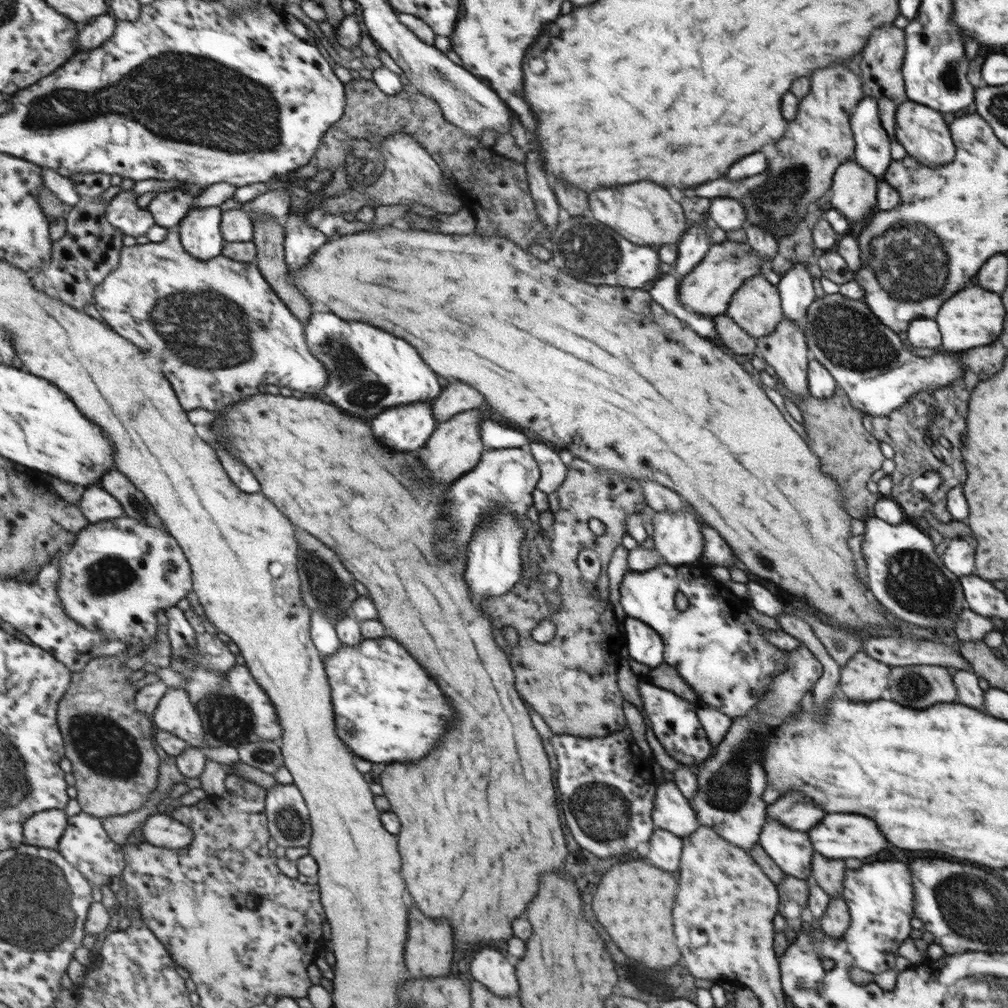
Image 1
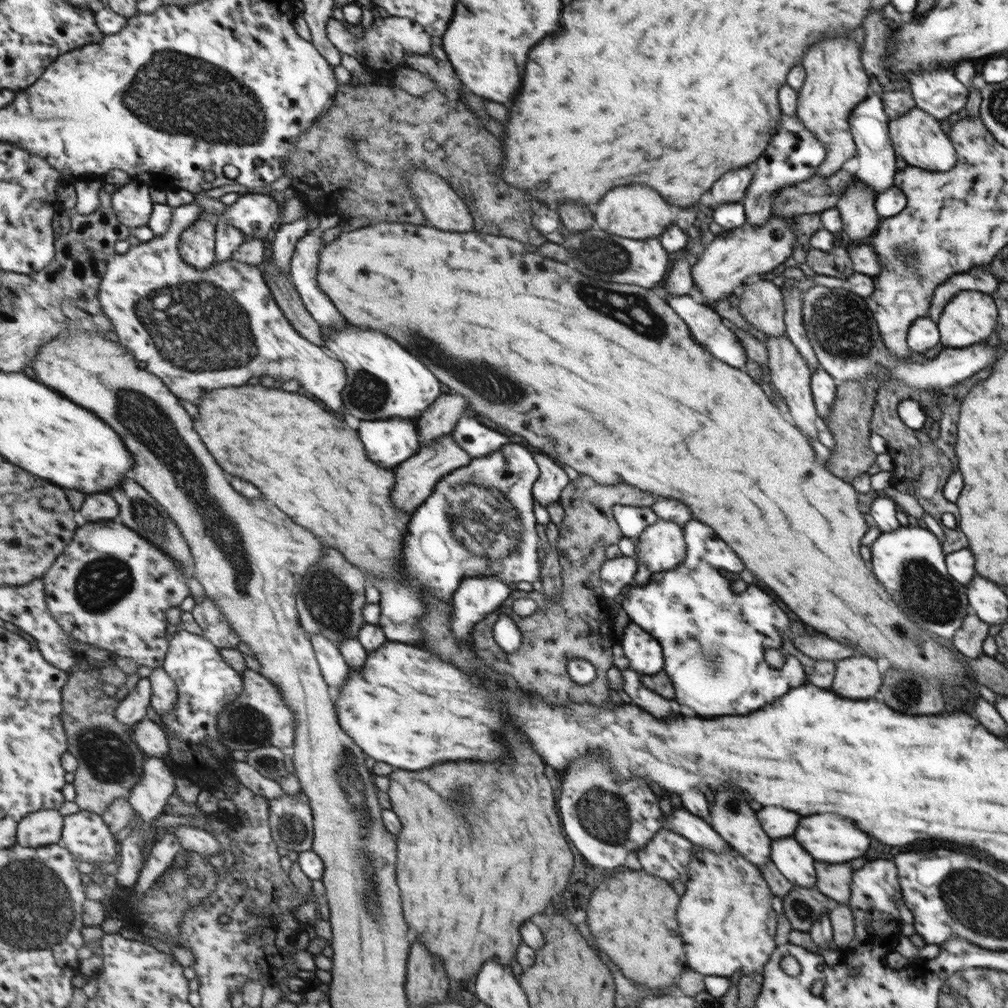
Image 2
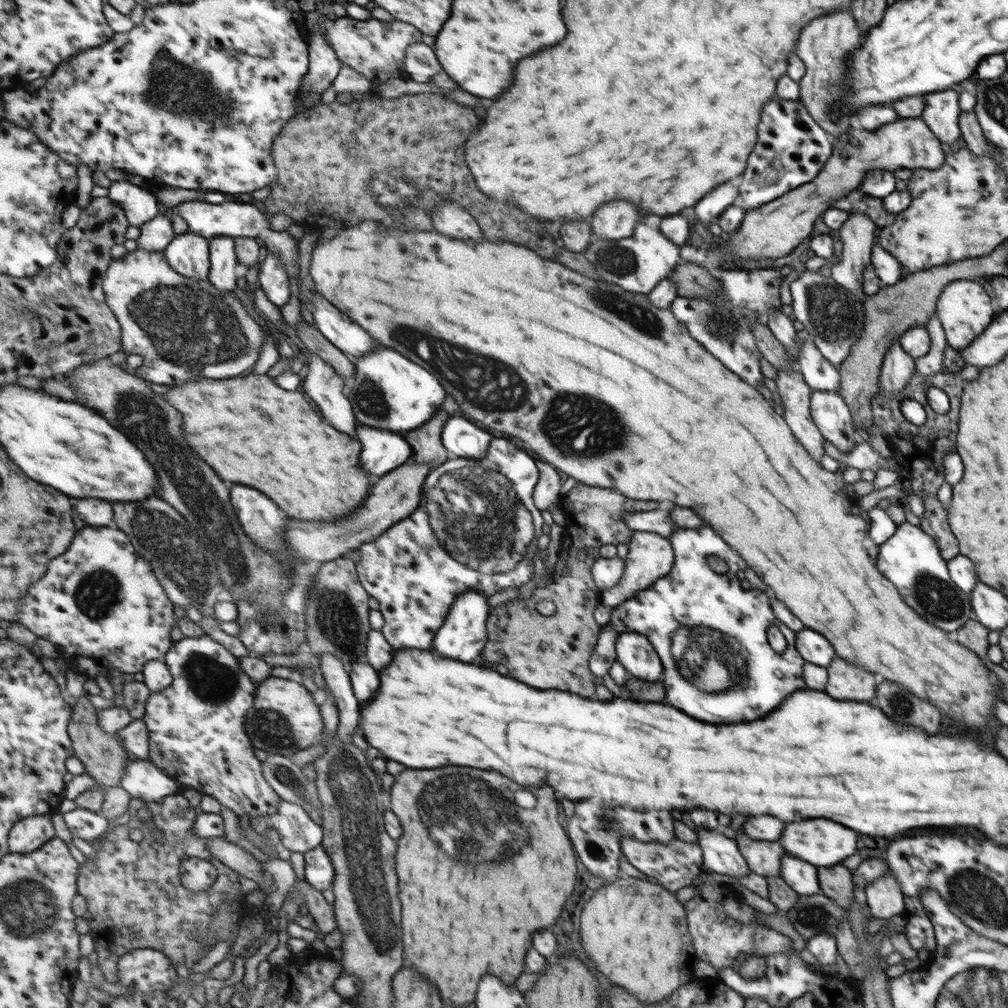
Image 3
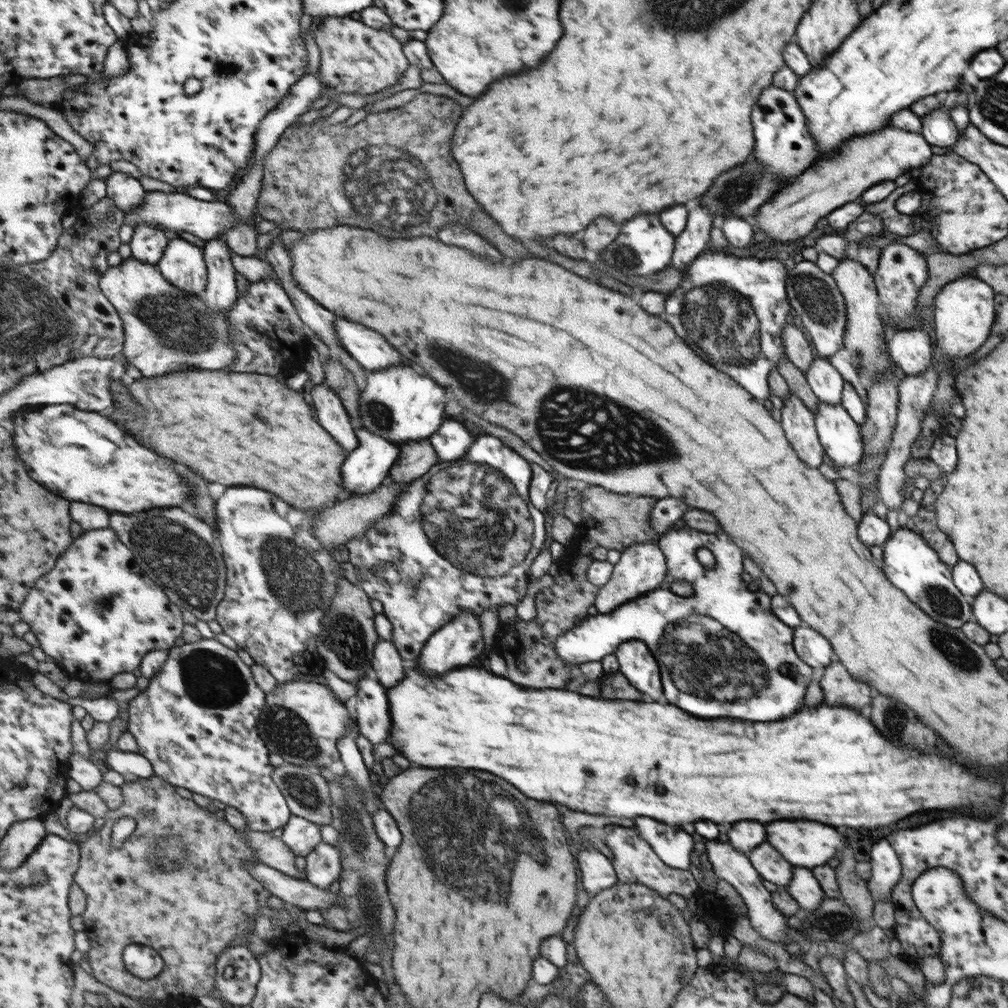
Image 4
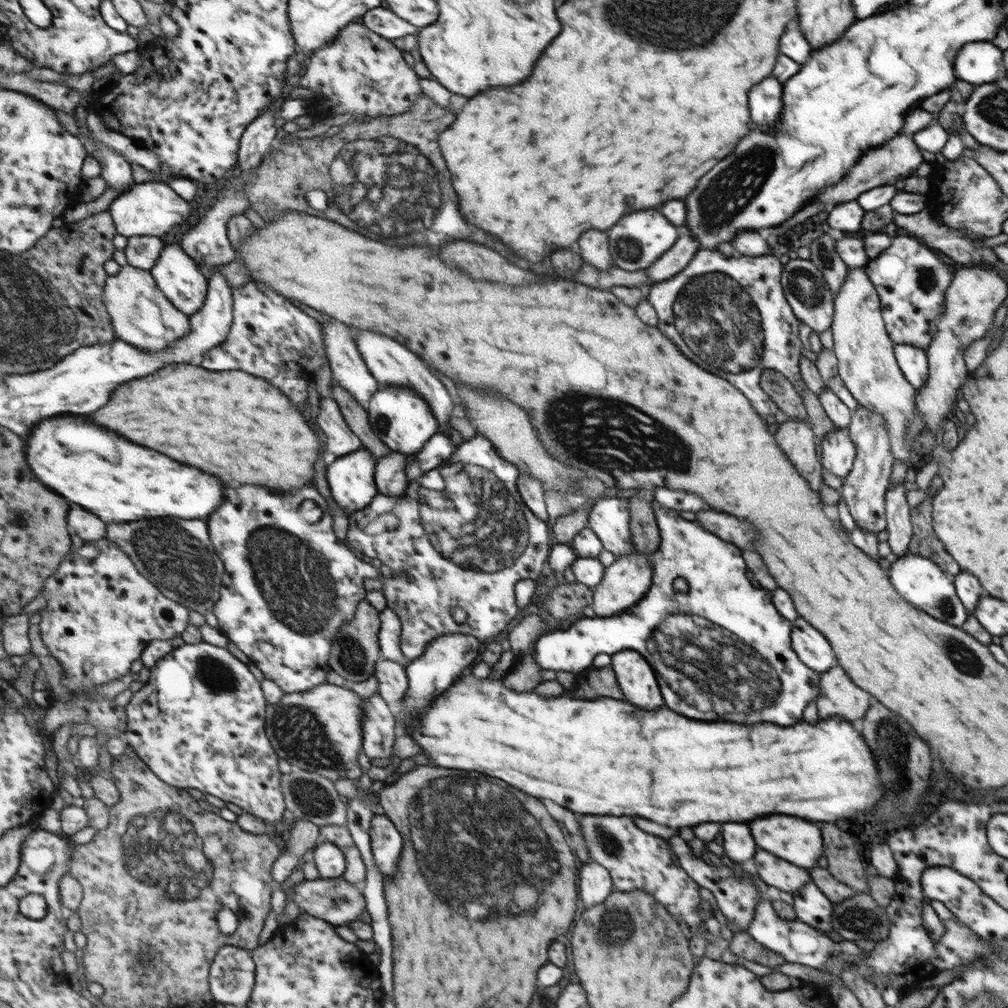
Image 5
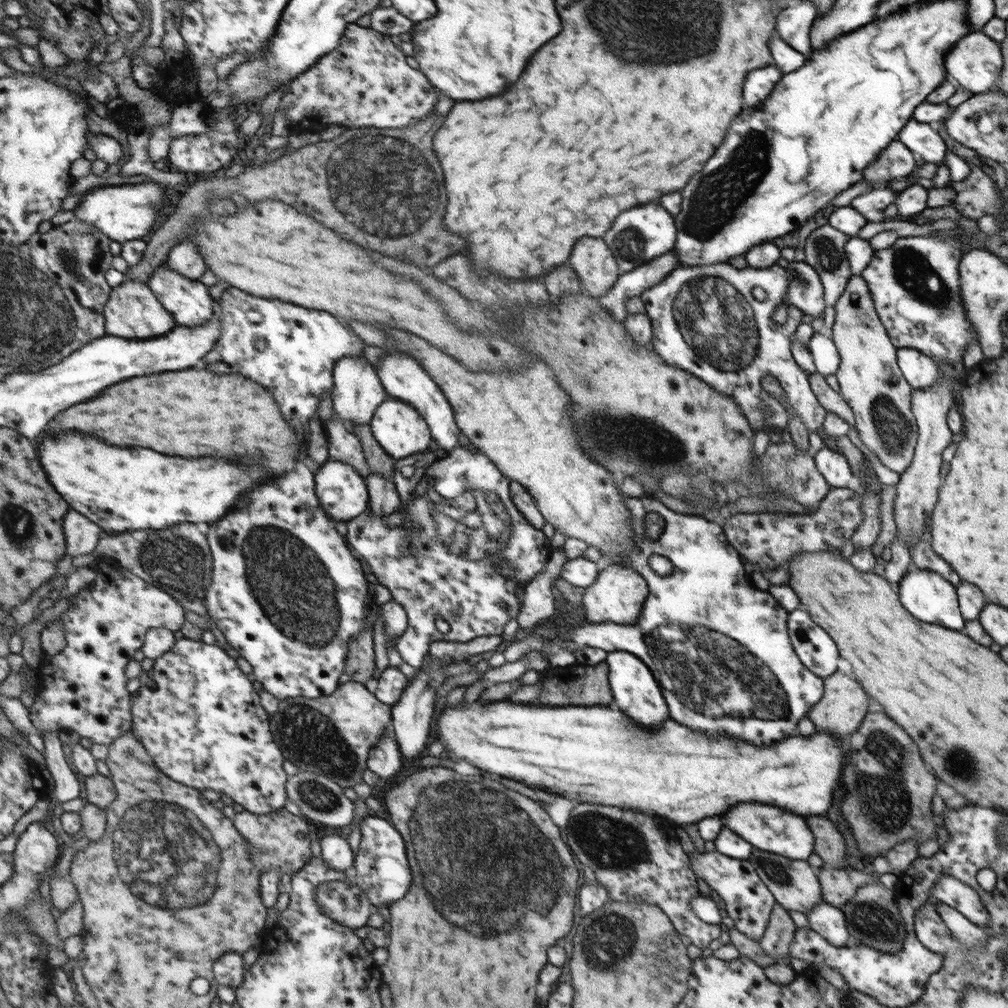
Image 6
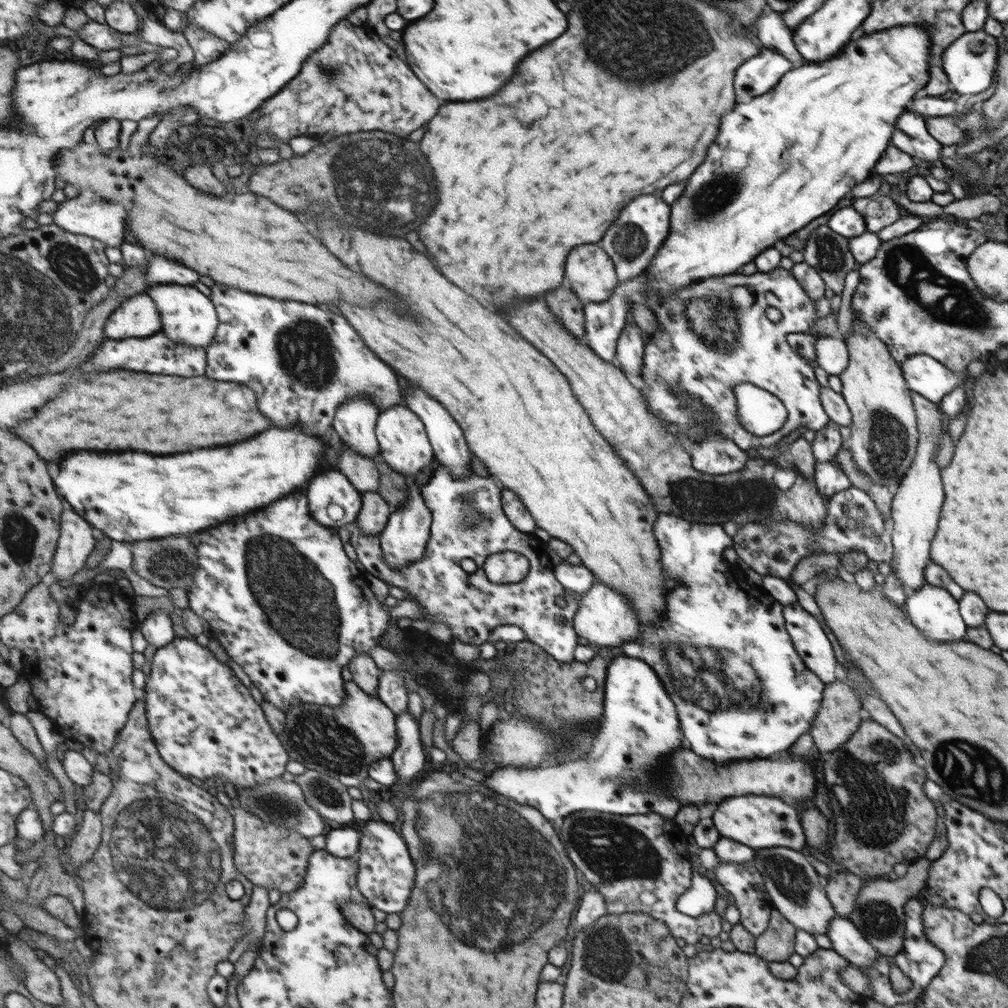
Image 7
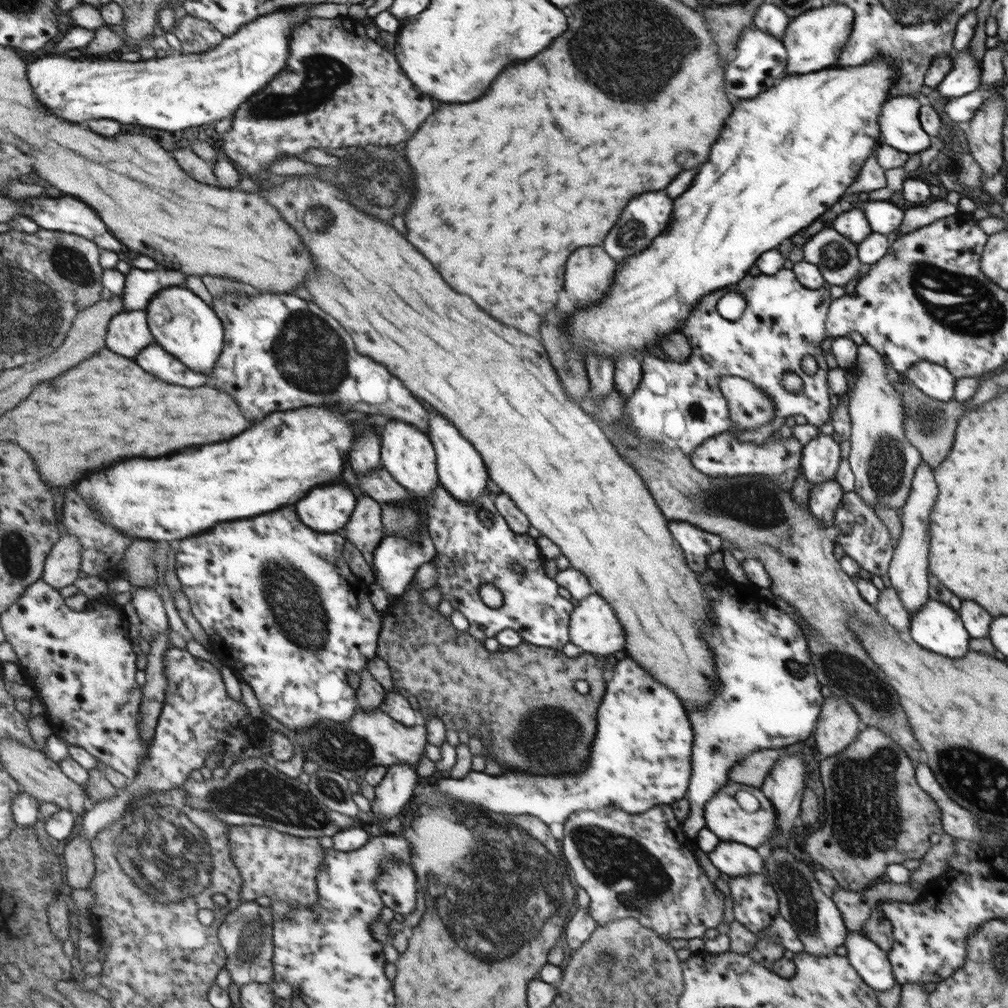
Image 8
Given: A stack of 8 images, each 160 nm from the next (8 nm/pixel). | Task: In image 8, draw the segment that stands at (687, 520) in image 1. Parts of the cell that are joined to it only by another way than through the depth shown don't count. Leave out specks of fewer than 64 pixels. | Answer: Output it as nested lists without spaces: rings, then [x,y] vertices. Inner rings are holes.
[[[592,593],[573,608],[569,618],[569,630],[572,644],[579,646],[584,653],[612,654],[626,646],[626,634],[622,624],[618,622],[612,606],[603,596]]]

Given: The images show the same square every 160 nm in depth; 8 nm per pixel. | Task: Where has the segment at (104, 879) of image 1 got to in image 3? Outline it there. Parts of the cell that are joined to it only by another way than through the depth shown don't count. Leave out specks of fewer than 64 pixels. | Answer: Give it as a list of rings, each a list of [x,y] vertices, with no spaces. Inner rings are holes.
[[[79,807],[64,814],[71,833],[86,840],[88,843],[105,837],[112,830],[112,823],[108,817],[100,816],[92,809]]]

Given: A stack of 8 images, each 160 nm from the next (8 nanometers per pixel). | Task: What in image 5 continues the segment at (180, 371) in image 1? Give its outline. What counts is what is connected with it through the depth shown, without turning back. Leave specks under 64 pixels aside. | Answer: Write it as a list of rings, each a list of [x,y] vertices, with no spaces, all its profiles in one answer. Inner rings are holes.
[[[130,264],[121,267],[121,271],[108,280],[105,300],[113,316],[119,338],[148,353],[168,350],[180,338],[188,336],[193,331],[191,316],[182,312],[168,298],[168,295],[157,284],[152,271]],[[331,394],[329,397],[322,398],[320,408],[318,425],[330,438],[328,450],[332,452],[332,456],[343,457],[359,451],[362,441],[348,424],[339,401]]]

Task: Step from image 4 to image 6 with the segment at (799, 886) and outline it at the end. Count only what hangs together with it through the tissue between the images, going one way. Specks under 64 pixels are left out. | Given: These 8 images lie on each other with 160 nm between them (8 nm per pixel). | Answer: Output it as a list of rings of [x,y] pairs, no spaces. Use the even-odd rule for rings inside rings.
[[[820,901],[806,914],[810,928],[837,947],[850,947],[855,944],[847,929],[847,919],[840,908]]]

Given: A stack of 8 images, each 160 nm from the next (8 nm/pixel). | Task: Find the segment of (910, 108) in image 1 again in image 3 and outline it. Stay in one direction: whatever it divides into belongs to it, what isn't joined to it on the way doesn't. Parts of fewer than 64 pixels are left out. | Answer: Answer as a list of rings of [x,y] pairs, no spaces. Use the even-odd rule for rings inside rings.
[[[920,117],[916,118],[900,118],[896,122],[886,123],[876,128],[872,132],[868,132],[862,128],[849,130],[846,136],[841,136],[838,140],[833,141],[834,151],[831,158],[827,160],[823,170],[816,179],[811,180],[803,186],[788,191],[787,194],[781,196],[780,199],[773,200],[763,204],[760,209],[754,209],[746,212],[740,228],[731,234],[726,240],[726,244],[722,241],[724,256],[721,262],[735,262],[735,260],[757,260],[758,259],[780,259],[789,255],[799,244],[802,244],[806,238],[814,233],[815,222],[820,219],[824,212],[830,208],[830,202],[842,198],[842,196],[858,189],[862,184],[864,175],[872,169],[882,169],[888,172],[895,172],[900,168],[908,168],[910,170],[928,169],[934,170],[944,166],[944,150],[942,150],[942,142],[931,131],[926,121]]]

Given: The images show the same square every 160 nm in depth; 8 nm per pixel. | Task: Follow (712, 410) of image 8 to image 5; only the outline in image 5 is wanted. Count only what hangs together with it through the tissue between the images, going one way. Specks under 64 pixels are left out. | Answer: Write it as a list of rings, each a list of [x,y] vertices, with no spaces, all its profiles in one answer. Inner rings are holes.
[[[699,250],[690,264],[676,274],[672,279],[654,283],[650,286],[650,293],[646,298],[653,304],[659,321],[658,328],[664,328],[674,344],[686,350],[690,348],[692,360],[696,364],[704,364],[704,368],[715,375],[721,374],[754,405],[754,408],[764,416],[775,415],[778,408],[768,392],[762,387],[762,374],[765,371],[781,372],[799,392],[806,387],[802,380],[799,364],[802,362],[802,344],[798,338],[798,324],[800,319],[792,314],[791,303],[787,300],[782,286],[782,270],[778,258],[774,256],[742,256],[742,258],[727,258],[715,250]]]

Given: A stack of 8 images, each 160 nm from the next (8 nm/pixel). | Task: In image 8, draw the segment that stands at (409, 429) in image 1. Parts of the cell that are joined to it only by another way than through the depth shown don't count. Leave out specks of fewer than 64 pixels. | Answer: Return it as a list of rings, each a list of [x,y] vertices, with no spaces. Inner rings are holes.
[[[336,484],[314,488],[306,500],[298,504],[302,520],[318,532],[338,533],[347,528],[359,506],[351,486]]]

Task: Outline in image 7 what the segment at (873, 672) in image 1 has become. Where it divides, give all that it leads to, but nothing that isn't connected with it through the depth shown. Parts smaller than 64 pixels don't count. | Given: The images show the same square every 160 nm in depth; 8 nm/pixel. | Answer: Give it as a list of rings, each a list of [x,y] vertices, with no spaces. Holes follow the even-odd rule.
[[[846,682],[828,684],[810,732],[820,752],[836,751],[859,731],[860,710],[862,706]]]

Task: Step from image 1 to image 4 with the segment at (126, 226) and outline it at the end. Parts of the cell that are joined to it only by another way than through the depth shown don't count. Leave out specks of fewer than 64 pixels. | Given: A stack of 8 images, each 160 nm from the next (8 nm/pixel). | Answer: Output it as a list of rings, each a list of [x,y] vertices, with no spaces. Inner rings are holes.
[[[114,172],[105,180],[109,186],[108,198],[116,200],[126,213],[138,211],[147,202],[148,190],[141,179],[124,172]]]

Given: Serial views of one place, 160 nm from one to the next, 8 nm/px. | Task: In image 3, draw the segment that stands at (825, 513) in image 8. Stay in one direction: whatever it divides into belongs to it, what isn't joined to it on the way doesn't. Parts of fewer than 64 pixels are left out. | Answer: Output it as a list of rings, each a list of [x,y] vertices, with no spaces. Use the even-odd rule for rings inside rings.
[[[815,390],[811,407],[820,432],[842,453],[849,453],[862,441],[853,427],[850,409],[838,391]]]

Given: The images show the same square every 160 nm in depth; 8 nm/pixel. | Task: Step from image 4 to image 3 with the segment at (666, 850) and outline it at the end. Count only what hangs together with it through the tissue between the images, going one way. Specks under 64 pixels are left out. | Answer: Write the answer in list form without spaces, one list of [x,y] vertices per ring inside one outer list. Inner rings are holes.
[[[600,798],[580,800],[576,804],[576,812],[568,822],[568,832],[572,832],[572,844],[576,844],[576,852],[580,852],[580,860],[584,860],[588,872],[608,878],[619,872],[619,861],[623,857],[620,839],[634,839],[647,843],[668,845],[677,840],[674,833],[672,816],[666,810],[639,811],[629,806],[606,806]]]

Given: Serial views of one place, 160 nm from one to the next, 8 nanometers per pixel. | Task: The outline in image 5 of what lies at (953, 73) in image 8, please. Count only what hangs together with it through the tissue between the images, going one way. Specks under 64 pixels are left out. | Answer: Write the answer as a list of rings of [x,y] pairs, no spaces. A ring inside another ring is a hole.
[[[991,41],[972,42],[965,44],[959,51],[960,80],[972,85],[981,85],[995,81],[998,78],[998,68],[1003,61],[1003,50],[994,46]]]

